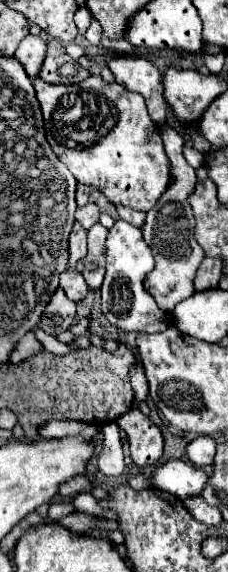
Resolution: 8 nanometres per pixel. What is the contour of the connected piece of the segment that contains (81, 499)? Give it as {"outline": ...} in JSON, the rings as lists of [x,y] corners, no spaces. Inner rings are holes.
{"outline":[[[79,493],[71,499],[73,507],[81,513],[89,513],[89,515],[95,515],[95,517],[105,517],[105,519],[113,519],[115,513],[113,511],[103,511],[99,505],[97,505],[97,499],[91,495],[91,493]]]}

